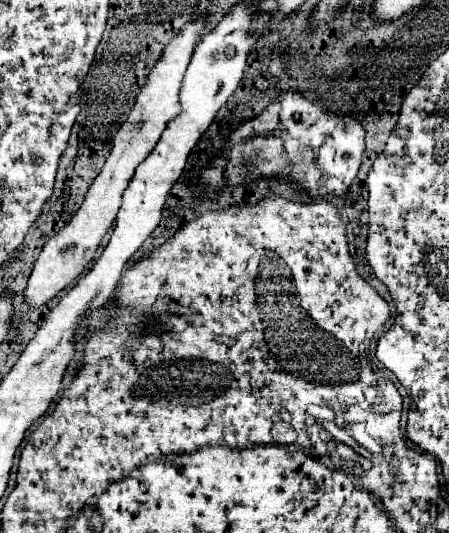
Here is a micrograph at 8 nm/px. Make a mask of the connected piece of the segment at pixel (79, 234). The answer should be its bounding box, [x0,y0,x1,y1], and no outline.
[23,18,207,308]

